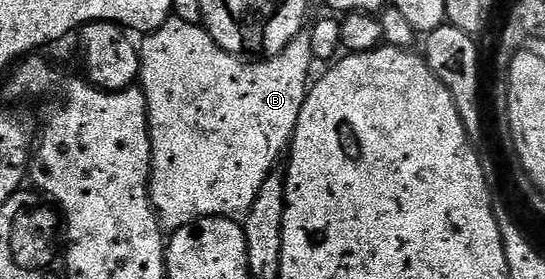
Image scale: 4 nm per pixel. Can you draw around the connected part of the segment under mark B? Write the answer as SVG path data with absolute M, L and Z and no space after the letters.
M177 18L164 21L155 32L149 33L141 41L140 55L142 70L140 73L140 87L146 96L146 109L150 123L150 201L158 222L167 233L173 234L193 220L202 220L205 216L229 216L231 218L245 218L252 210L252 202L256 202L256 194L260 194L260 186L264 186L271 172L279 167L278 159L283 159L294 138L294 131L300 118L300 110L306 101L308 85L311 83L310 67L316 64L312 54L312 42L309 31L304 30L288 45L279 56L259 59L257 62L247 62L234 56L231 52L223 52L218 43L212 39L202 24L189 24Z

